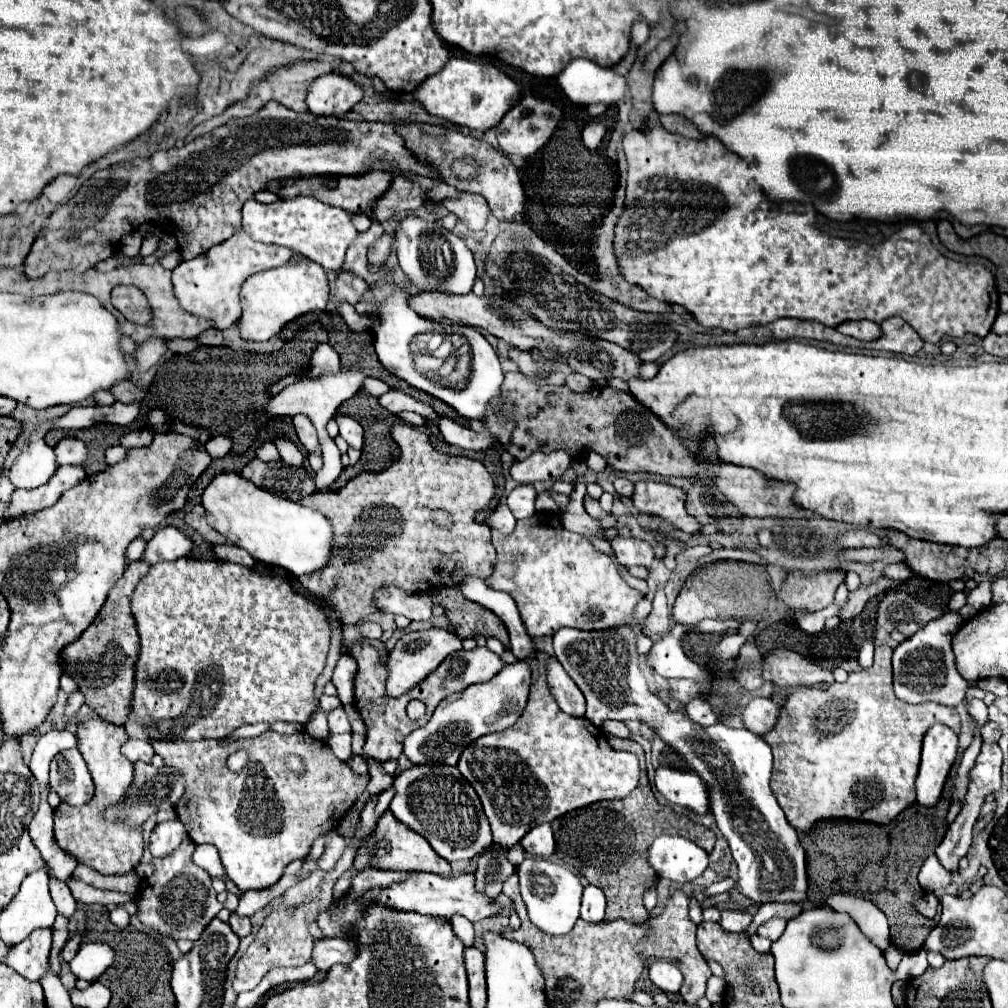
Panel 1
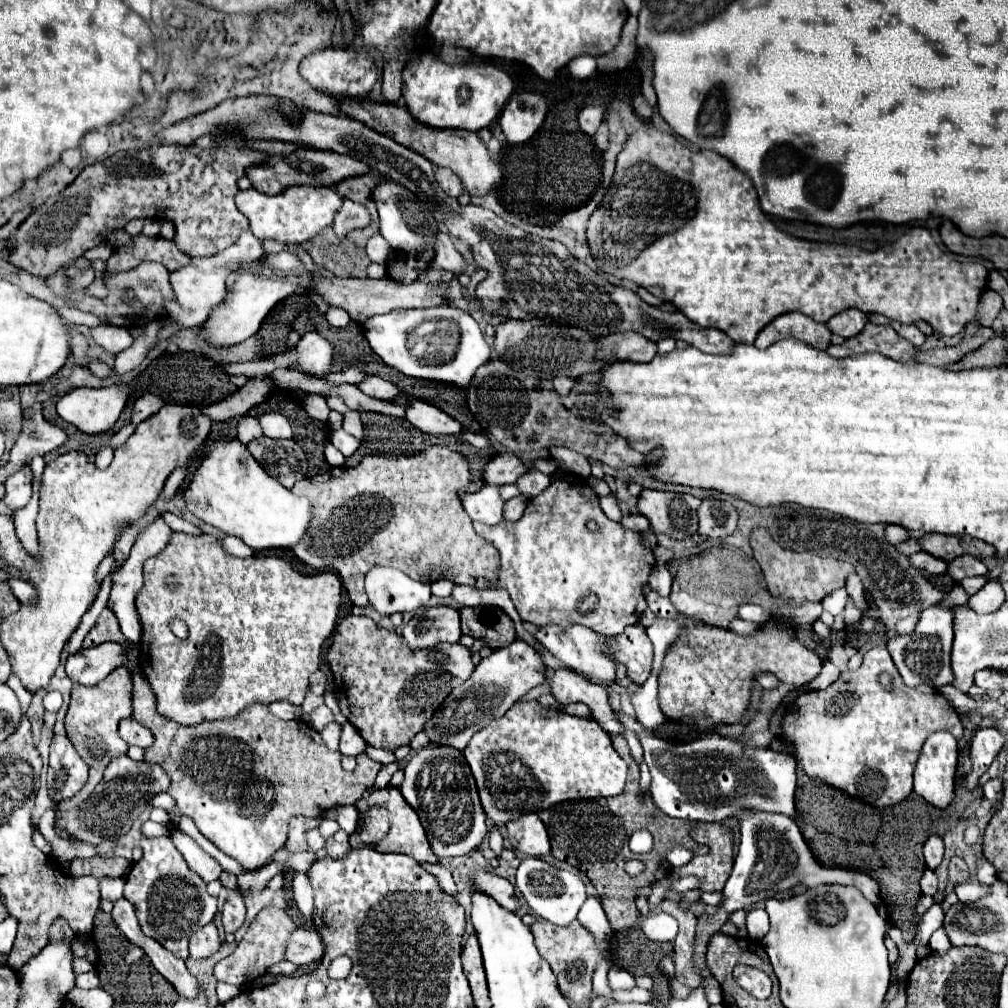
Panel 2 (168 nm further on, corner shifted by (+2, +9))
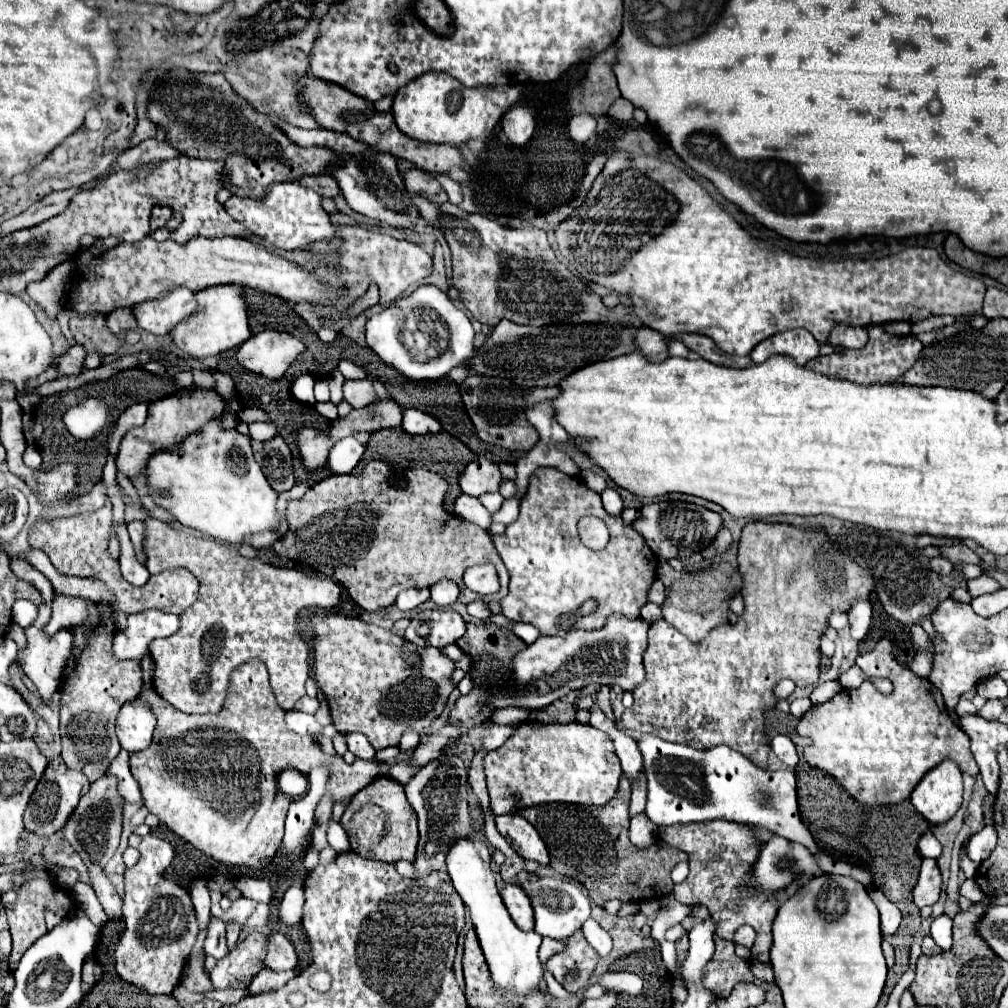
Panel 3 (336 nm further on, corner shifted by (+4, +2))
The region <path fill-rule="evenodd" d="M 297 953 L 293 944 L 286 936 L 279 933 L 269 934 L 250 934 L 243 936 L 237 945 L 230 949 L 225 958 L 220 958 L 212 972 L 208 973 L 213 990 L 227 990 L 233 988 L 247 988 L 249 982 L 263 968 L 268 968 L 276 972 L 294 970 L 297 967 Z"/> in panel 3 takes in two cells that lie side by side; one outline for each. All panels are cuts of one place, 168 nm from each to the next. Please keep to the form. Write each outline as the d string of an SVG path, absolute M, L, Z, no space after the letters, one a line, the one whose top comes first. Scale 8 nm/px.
M265 934L243 936L208 973L213 990L248 989L249 982L264 968L267 941Z
M279 933L269 934L264 968L276 972L289 971L294 970L297 967L297 963L297 953L289 939Z

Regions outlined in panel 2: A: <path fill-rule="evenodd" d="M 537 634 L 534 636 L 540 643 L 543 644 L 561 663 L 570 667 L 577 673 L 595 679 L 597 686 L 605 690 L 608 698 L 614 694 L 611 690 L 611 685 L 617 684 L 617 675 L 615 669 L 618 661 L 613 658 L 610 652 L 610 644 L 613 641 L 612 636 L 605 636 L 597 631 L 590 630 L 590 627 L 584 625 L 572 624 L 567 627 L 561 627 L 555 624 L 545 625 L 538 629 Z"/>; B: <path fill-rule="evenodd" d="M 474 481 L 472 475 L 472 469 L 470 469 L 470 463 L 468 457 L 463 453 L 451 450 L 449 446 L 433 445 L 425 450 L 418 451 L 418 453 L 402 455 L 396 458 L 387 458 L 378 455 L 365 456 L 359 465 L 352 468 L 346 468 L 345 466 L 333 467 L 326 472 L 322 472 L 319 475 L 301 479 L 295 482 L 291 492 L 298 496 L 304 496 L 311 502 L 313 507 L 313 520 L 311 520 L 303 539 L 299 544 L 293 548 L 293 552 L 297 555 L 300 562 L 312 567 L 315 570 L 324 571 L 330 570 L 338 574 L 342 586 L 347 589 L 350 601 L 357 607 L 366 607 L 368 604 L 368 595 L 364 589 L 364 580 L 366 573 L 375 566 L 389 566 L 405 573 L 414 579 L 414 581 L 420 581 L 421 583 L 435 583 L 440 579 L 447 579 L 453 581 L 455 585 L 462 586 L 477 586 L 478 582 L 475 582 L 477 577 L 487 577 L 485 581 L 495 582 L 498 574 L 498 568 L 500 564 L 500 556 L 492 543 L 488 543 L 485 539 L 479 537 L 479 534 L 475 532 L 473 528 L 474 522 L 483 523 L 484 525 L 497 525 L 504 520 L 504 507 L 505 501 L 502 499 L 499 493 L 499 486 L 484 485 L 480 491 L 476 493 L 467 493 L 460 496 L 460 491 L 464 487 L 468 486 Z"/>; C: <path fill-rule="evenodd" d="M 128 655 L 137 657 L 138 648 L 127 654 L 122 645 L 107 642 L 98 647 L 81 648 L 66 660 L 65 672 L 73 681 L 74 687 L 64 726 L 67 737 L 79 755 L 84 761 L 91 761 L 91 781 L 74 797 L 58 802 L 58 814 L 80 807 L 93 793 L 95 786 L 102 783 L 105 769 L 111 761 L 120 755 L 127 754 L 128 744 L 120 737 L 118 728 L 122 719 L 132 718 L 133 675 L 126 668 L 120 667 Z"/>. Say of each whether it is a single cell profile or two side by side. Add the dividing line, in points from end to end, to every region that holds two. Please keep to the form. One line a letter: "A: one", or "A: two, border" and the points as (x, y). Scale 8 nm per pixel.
A: one
B: two, border (462, 496), (461, 504), (465, 512), (474, 521)
C: two, border (120, 667), (114, 669), (92, 685), (74, 684)

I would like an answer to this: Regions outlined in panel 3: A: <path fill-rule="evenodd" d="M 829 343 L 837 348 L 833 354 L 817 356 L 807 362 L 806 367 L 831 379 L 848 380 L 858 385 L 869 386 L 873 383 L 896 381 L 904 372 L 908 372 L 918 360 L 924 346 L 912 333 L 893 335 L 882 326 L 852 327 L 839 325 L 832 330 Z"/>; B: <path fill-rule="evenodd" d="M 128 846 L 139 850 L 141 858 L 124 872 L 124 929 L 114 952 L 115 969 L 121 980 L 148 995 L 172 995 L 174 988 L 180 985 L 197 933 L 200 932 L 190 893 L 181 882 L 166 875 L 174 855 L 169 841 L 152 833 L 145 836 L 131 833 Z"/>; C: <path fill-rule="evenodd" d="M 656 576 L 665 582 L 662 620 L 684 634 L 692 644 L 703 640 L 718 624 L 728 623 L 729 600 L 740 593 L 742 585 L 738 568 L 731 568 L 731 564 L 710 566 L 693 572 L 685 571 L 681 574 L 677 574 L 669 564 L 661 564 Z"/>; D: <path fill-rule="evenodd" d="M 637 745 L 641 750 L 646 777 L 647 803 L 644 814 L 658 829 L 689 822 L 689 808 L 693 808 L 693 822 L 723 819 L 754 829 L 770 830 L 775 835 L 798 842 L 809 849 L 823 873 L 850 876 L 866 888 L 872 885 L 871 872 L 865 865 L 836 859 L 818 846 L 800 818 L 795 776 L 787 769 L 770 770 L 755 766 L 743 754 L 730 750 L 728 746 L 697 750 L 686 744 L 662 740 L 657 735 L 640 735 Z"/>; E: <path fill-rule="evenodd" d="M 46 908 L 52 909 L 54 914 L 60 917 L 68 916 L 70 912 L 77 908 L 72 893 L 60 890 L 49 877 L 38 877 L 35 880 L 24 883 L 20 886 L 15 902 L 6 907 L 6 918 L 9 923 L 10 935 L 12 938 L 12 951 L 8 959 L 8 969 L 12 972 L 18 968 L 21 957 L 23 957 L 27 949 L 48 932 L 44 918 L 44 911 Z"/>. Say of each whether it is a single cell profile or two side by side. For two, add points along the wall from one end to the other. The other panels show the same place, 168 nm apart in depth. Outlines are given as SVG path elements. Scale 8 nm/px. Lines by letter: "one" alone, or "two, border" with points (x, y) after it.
A: two, border (868, 327), (868, 339), (863, 346), (859, 348), (837, 349)
B: one
C: one
D: one
E: one

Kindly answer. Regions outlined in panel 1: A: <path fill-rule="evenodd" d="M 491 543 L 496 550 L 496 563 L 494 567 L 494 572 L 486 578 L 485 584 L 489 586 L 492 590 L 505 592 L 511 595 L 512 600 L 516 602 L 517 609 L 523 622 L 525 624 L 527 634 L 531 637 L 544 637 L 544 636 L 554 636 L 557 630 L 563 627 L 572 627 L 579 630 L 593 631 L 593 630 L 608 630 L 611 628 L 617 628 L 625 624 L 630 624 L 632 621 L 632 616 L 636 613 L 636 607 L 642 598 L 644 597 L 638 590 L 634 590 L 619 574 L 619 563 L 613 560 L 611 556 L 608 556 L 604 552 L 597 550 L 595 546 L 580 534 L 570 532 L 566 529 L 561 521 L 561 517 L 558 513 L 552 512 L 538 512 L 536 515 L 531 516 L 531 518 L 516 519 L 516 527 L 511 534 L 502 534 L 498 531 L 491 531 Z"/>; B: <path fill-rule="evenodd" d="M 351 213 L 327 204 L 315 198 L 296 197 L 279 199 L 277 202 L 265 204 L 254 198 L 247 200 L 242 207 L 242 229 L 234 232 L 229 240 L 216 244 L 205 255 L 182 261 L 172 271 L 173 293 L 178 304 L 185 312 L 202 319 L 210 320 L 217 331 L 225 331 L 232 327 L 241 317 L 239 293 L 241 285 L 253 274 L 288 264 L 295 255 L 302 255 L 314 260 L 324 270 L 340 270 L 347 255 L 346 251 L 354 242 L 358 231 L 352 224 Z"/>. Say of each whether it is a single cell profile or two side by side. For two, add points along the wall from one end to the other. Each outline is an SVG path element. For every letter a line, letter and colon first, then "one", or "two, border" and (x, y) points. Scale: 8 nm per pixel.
A: one
B: two, border (243, 228), (256, 241), (289, 247), (296, 254)

